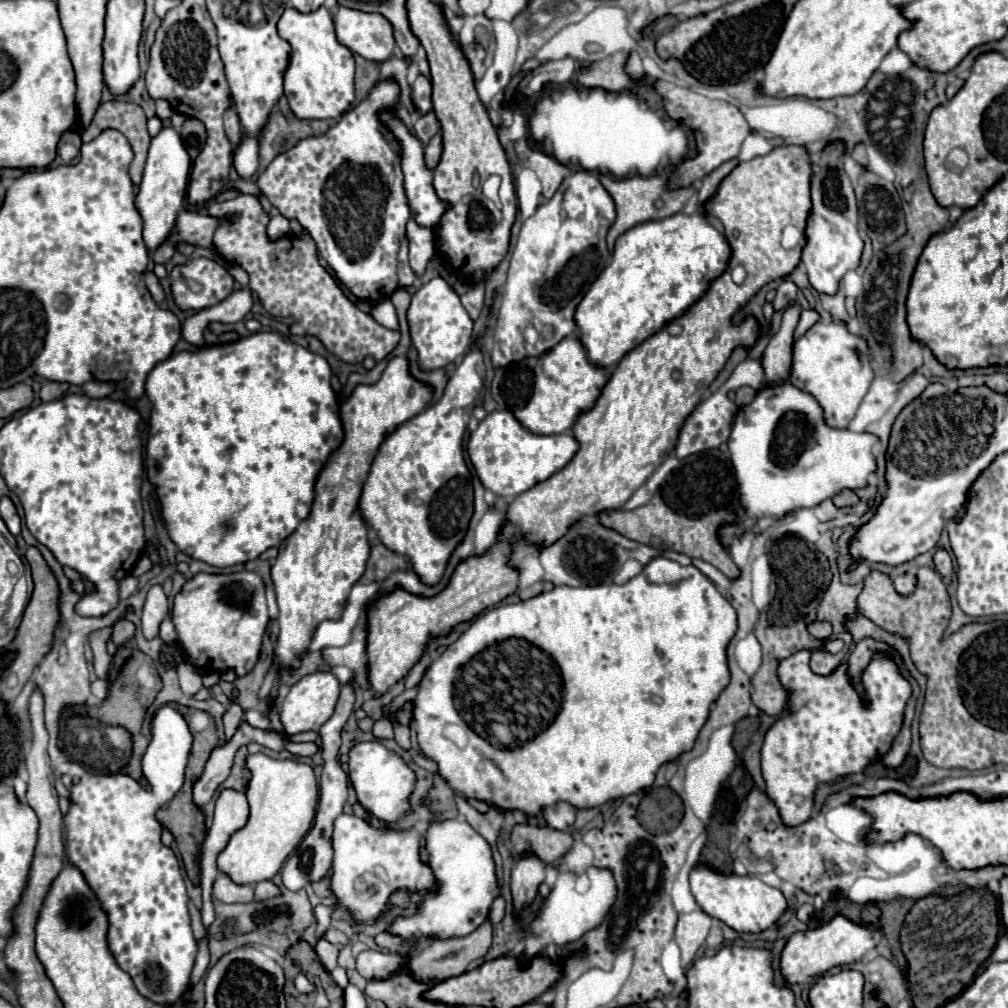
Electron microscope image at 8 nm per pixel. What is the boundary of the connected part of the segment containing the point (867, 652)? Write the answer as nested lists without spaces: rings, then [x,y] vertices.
[[[866,637],[866,639],[862,639],[862,641],[858,641],[854,645],[854,649],[850,653],[850,659],[848,659],[848,665],[850,665],[848,673],[850,673],[850,677],[852,677],[852,681],[854,681],[854,685],[856,685],[858,691],[862,691],[862,687],[860,687],[860,673],[868,665],[868,661],[870,661],[870,657],[872,657],[874,651],[886,649],[886,645],[882,645],[882,643],[884,641],[876,641],[876,639]]]

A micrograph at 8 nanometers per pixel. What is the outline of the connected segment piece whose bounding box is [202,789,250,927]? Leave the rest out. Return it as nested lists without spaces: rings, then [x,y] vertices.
[[[226,789],[220,793],[218,801],[216,801],[216,811],[214,811],[214,821],[212,821],[212,827],[208,829],[208,835],[206,835],[206,841],[204,841],[204,849],[202,849],[202,901],[204,901],[204,907],[202,907],[202,923],[208,927],[212,925],[214,921],[214,895],[212,895],[212,885],[218,877],[218,865],[216,865],[216,859],[218,855],[222,853],[222,849],[228,845],[230,837],[242,829],[246,825],[250,817],[250,805],[248,805],[248,799],[244,793],[238,793],[238,791],[232,791],[232,789]]]

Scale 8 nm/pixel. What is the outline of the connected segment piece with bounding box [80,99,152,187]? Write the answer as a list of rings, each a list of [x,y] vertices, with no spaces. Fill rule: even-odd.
[[[118,99],[100,103],[92,123],[86,129],[82,129],[80,137],[82,141],[92,141],[106,129],[116,129],[130,141],[130,147],[134,151],[134,161],[130,165],[130,179],[138,187],[142,181],[142,169],[146,163],[150,139],[152,139],[146,129],[146,115],[142,107],[136,103],[126,103]]]

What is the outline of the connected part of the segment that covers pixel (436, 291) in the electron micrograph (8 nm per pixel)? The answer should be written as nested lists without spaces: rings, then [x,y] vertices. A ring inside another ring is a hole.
[[[442,277],[432,279],[412,295],[412,303],[408,309],[408,323],[410,323],[412,343],[418,349],[420,365],[424,369],[446,367],[456,357],[464,355],[470,347],[474,323],[468,317],[466,309],[462,307],[460,297],[450,289],[450,285]]]

